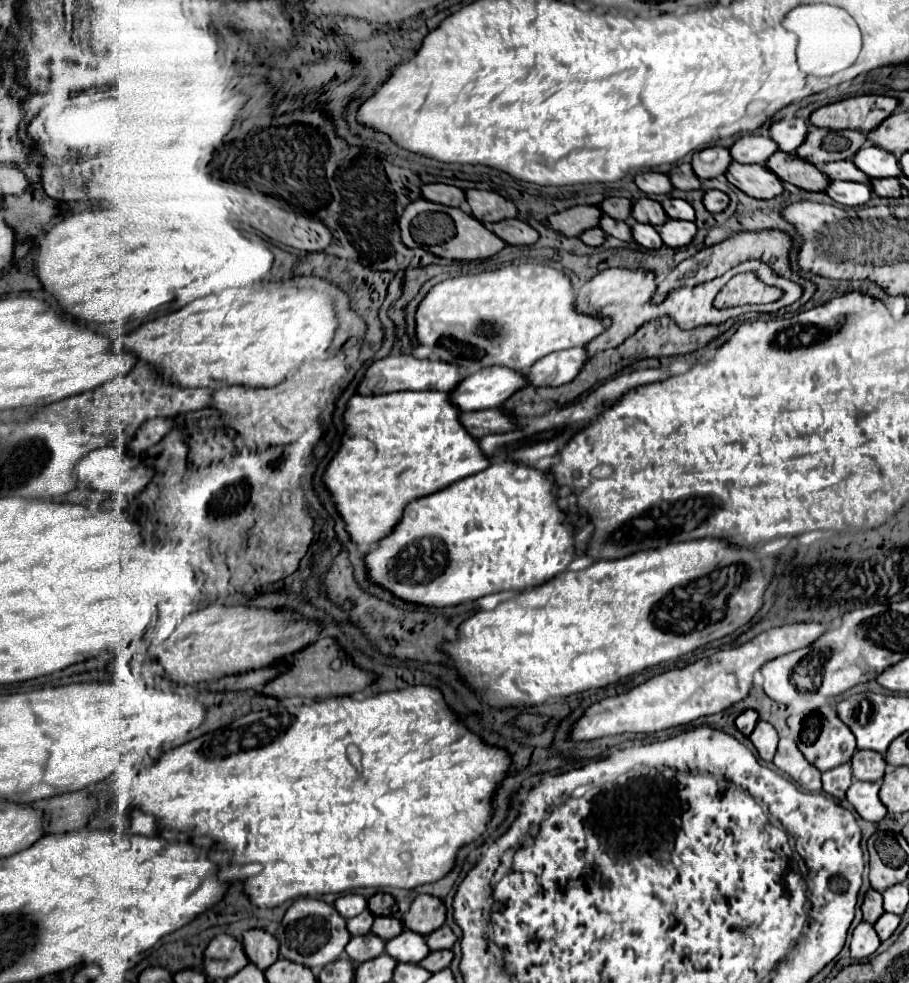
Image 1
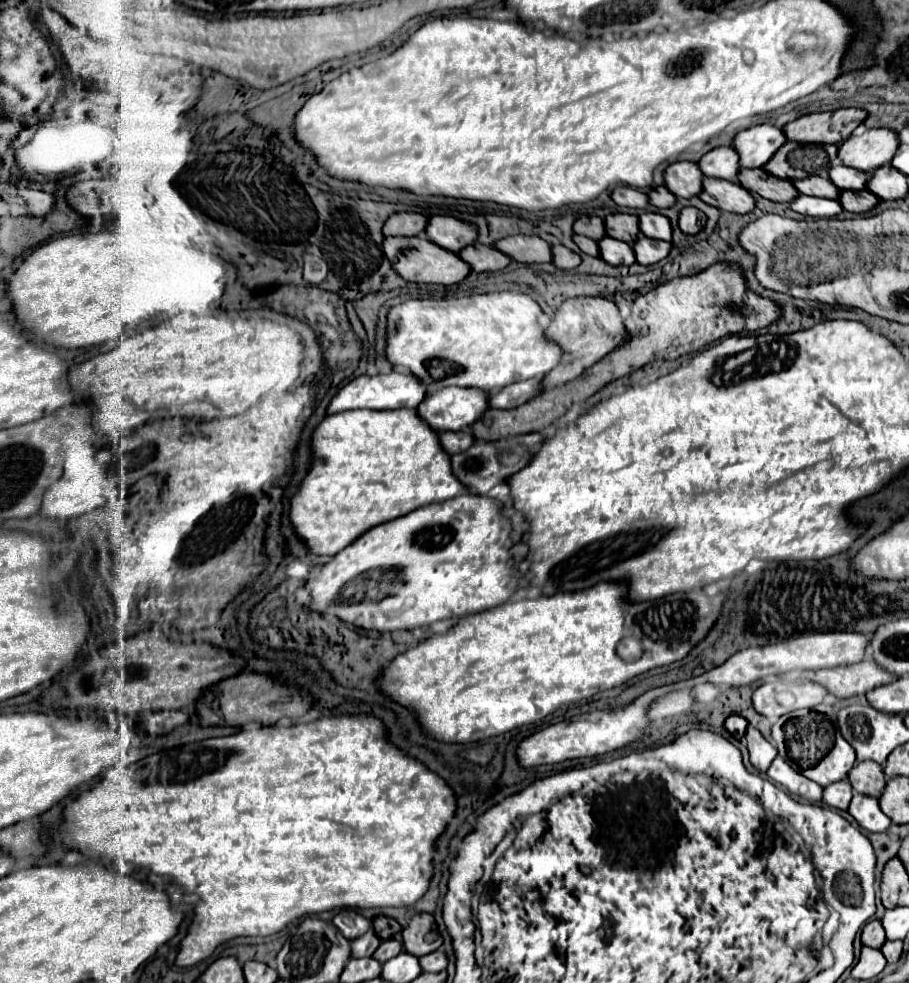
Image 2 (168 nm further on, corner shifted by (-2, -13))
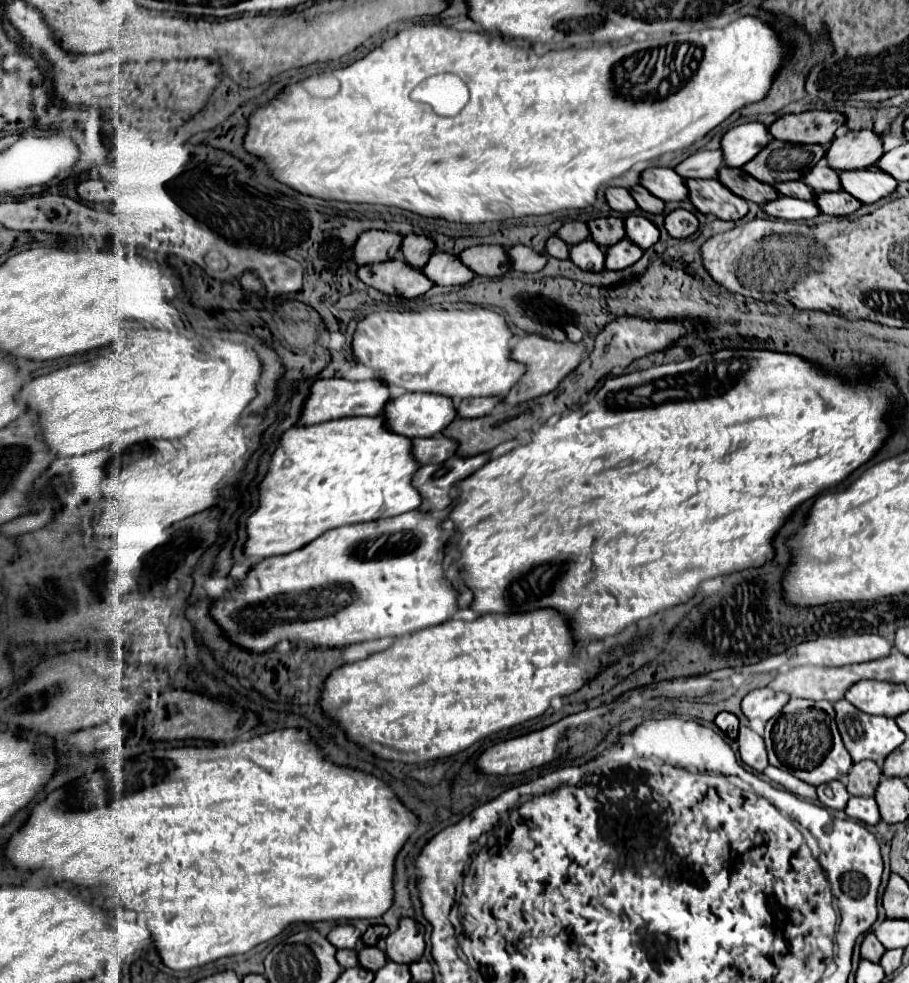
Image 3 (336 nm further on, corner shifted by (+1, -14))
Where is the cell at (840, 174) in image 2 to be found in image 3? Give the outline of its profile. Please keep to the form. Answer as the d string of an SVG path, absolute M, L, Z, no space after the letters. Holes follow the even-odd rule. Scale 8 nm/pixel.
M812 166L812 170L808 170L808 174L804 174L804 182L818 194L818 192L832 192L832 190L840 190L840 180L838 180L838 172L830 166Z

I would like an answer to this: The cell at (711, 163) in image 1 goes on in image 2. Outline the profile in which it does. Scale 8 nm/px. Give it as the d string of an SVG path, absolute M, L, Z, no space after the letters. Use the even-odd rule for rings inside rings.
M693 161L673 163L665 171L665 185L677 197L693 197L699 195L703 189L703 171Z

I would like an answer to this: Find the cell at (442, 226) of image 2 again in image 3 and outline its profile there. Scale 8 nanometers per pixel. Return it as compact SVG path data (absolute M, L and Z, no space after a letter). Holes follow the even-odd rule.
M408 234L402 240L402 248L400 248L404 262L418 270L420 270L420 266L424 266L424 262L428 262L432 250L434 250L432 240L428 240L426 236L412 236L412 234Z

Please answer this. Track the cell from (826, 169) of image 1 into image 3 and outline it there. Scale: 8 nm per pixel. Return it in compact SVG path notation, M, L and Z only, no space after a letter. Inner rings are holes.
M796 180L796 182L778 182L774 188L778 190L778 194L790 196L790 198L802 198L802 200L812 200L814 198L814 192L808 190L808 186L804 186L802 180Z

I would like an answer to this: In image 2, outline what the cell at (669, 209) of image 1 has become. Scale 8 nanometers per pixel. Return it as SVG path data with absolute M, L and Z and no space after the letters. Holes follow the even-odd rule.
M645 211L639 215L639 225L641 225L641 233L647 237L665 239L665 241L673 239L673 229L671 229L671 223L665 215Z

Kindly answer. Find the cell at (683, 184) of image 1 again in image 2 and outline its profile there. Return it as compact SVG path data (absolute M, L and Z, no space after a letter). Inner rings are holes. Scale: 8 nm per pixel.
M661 185L649 193L649 201L655 207L673 207L677 203L677 197L665 185Z

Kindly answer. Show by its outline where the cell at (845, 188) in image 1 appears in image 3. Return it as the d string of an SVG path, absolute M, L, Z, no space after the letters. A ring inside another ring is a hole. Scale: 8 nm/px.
M778 196L776 200L762 204L760 208L768 216L778 218L778 220L808 220L808 218L814 218L820 214L820 210L814 202L788 198L788 196Z

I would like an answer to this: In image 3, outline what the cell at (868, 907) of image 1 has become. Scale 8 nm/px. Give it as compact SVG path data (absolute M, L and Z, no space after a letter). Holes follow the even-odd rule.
M872 932L866 934L866 938L862 942L862 958L870 960L870 962L880 962L884 952L886 952L886 948L878 942L878 938Z

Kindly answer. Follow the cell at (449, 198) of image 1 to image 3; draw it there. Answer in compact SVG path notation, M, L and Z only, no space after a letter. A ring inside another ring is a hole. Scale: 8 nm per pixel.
M368 230L360 234L360 238L356 240L352 250L352 260L356 262L356 266L370 266L394 260L400 256L400 242L402 236L394 232Z

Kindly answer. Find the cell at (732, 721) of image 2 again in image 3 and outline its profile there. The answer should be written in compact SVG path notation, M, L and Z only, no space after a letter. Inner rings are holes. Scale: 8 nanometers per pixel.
M722 712L716 716L714 723L728 738L735 740L738 737L739 720L734 714Z

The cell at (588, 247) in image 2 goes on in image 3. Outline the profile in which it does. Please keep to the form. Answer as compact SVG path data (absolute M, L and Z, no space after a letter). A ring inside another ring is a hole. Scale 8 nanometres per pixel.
M550 236L548 242L546 242L546 252L548 252L548 256L552 256L552 258L566 260L566 258L568 258L568 250L570 250L570 246L568 246L564 240L560 240L558 236Z

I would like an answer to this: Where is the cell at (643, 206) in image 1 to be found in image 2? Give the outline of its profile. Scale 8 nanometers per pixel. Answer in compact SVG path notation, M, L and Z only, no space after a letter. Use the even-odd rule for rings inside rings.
M617 213L617 215L607 215L605 217L605 229L609 237L635 243L637 237L641 235L639 229L639 217L629 215L629 213Z

